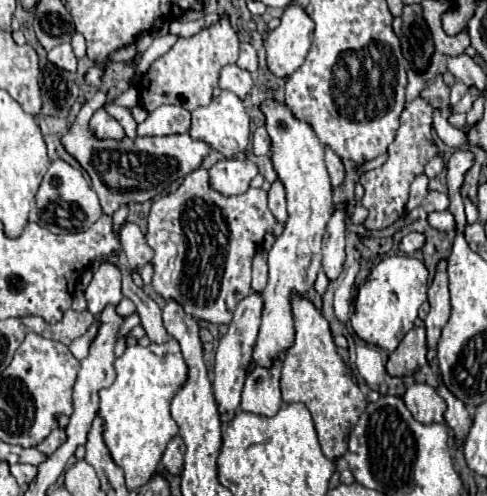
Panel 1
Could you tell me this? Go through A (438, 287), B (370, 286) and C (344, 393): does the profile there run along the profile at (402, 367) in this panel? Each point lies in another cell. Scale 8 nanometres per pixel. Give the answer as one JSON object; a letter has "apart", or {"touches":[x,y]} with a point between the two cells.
{"A":{"touches":[426,340]},"B":{"touches":[401,340]},"C":"apart"}

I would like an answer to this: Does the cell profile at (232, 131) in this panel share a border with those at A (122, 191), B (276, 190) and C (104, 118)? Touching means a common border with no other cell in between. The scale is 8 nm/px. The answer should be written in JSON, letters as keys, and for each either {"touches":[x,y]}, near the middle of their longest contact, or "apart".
{"A":{"touches":[203,141]},"B":"apart","C":"apart"}

